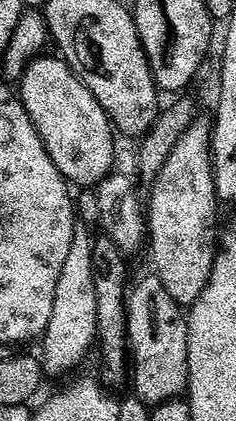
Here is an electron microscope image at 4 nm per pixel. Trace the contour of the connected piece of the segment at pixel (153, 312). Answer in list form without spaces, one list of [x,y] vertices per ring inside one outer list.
[[[154,273],[130,284],[127,296],[127,346],[129,348],[129,383],[135,386],[134,398],[154,405],[166,399],[180,398],[187,390],[187,316],[184,308],[165,293],[165,285]]]

